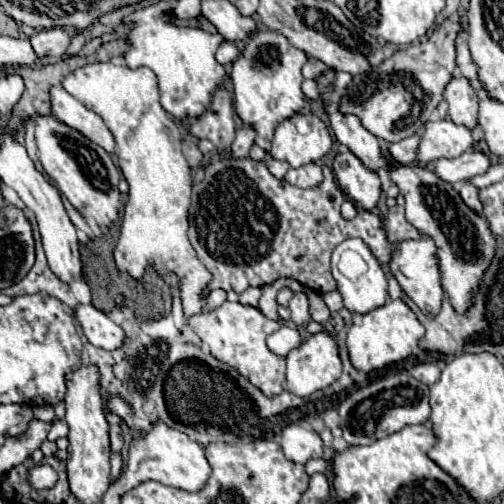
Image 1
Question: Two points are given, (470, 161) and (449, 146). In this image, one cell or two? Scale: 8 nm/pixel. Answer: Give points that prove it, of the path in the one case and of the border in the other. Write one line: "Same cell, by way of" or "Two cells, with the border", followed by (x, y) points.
Two cells, with the border (433, 165), (437, 160), (443, 158), (456, 158), (457, 156), (460, 156), (461, 154), (464, 154), (465, 152), (474, 149)

